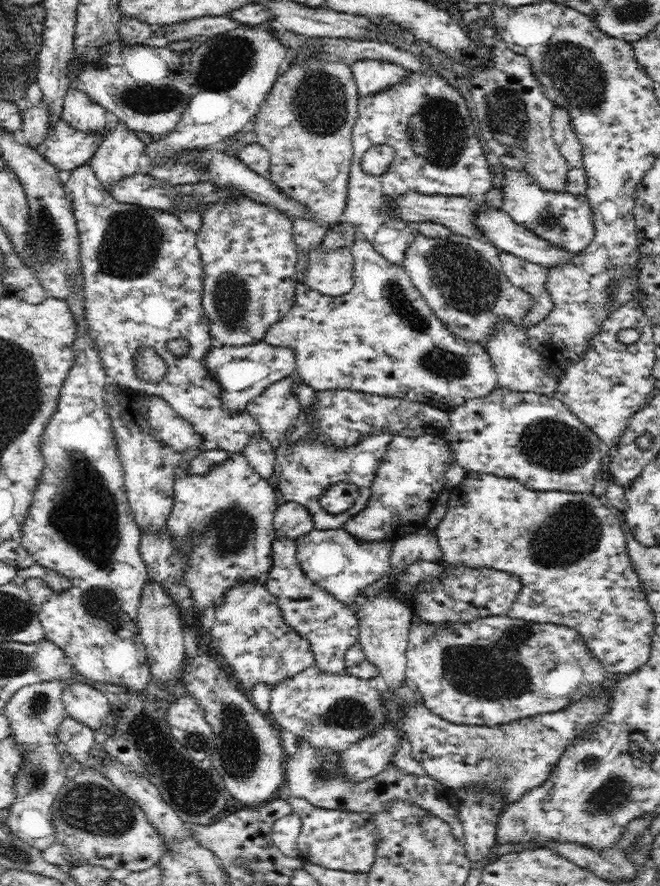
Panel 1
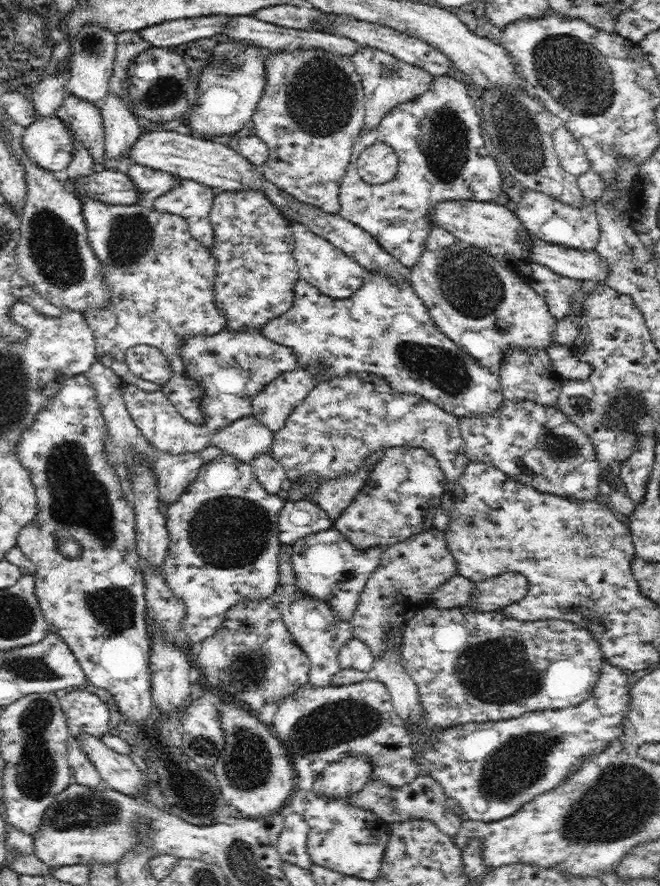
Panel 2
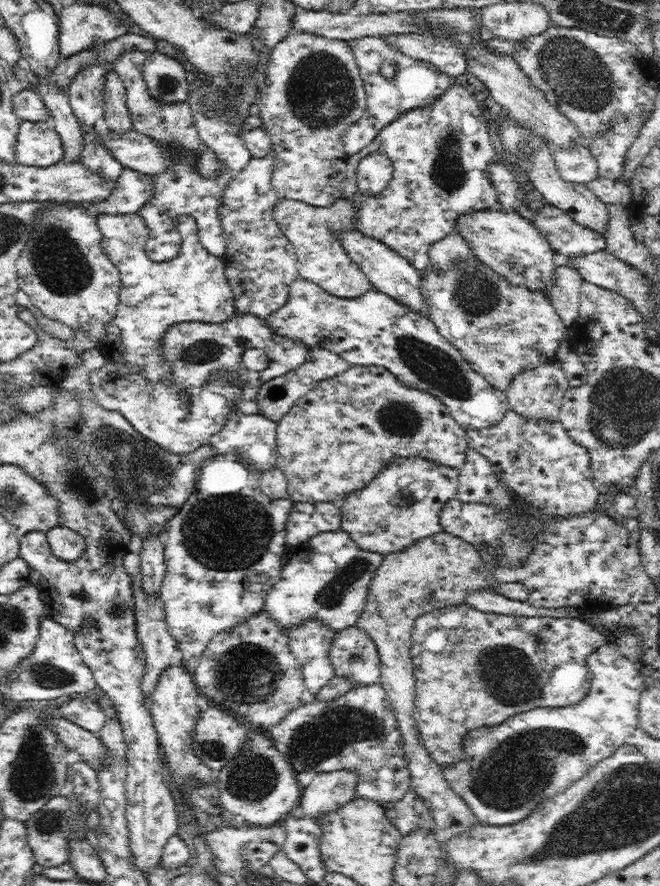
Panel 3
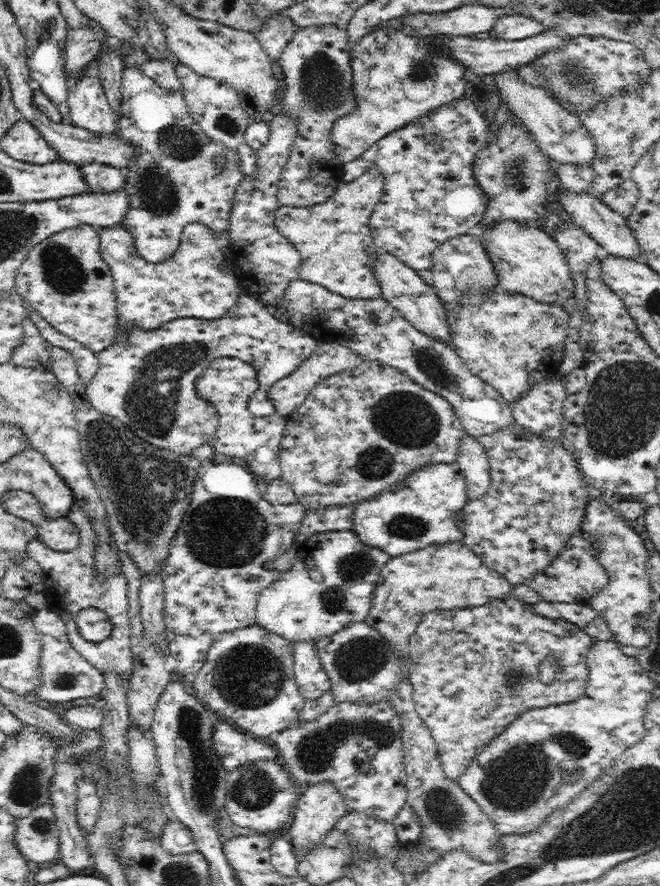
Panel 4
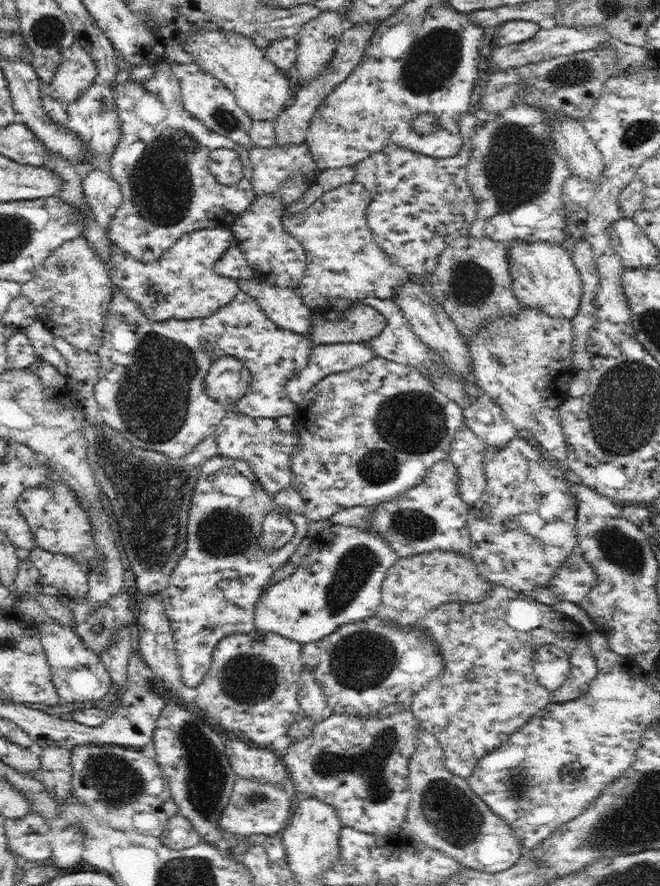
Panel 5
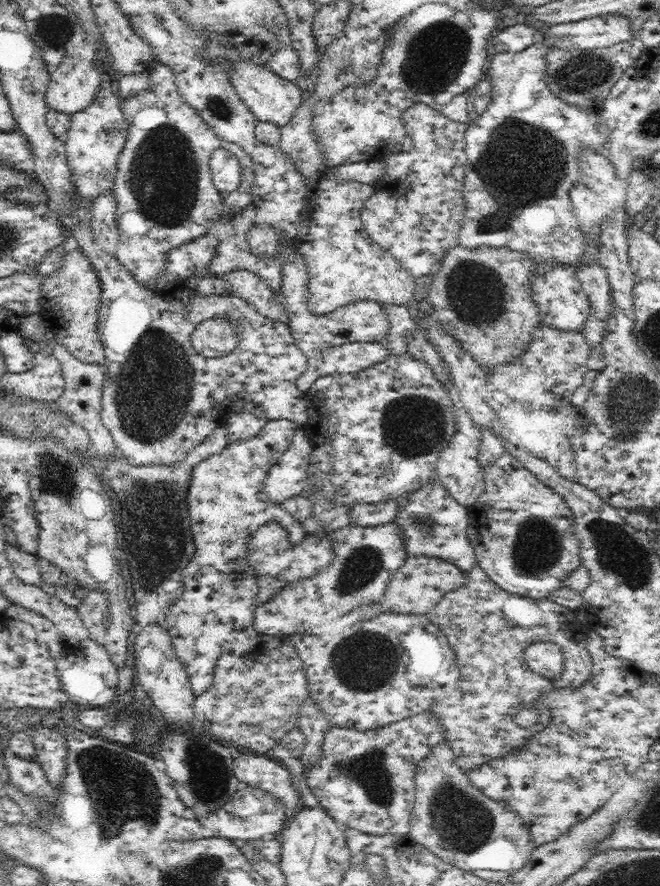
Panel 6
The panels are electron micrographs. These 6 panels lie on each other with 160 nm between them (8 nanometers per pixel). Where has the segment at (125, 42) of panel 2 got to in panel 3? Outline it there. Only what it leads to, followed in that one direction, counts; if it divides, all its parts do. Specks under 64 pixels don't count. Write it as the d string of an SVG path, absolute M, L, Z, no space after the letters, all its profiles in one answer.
M135 48L126 50L114 60L111 66L124 83L133 129L156 139L156 142L169 148L171 158L173 158L173 165L168 165L168 168L159 175L153 175L156 184L154 194L148 198L144 208L139 210L140 217L144 219L144 223L150 229L146 241L146 255L156 263L168 263L176 258L180 253L182 242L181 235L177 230L177 223L179 217L187 215L196 220L197 234L203 248L210 255L222 257L227 247L226 234L219 218L220 200L235 173L224 165L222 160L219 160L218 177L202 177L196 169L192 169L194 154L200 154L204 144L197 133L189 99L184 102L164 104L152 98L146 83L144 83L144 77L142 77L147 55Z

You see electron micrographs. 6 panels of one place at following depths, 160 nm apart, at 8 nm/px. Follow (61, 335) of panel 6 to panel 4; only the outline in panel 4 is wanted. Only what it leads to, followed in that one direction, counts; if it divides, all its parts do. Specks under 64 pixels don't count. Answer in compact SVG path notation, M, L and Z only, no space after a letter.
M83 225L54 234L36 244L16 271L14 291L19 293L58 332L99 354L118 336L117 302L113 276L100 253L99 228Z

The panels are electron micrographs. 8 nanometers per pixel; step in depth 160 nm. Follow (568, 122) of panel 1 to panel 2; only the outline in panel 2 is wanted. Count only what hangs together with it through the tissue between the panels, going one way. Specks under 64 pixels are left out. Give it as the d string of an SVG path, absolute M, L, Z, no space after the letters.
M561 121L556 122L556 128L553 132L553 147L566 172L579 177L580 174L591 170L590 159L588 159L583 146L561 124Z

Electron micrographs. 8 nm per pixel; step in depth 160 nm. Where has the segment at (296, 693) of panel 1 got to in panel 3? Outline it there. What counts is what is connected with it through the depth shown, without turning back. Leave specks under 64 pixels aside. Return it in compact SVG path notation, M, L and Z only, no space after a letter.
M381 684L358 685L346 692L341 698L331 702L318 701L304 704L288 712L278 724L267 731L275 747L286 756L295 771L314 770L332 772L332 770L353 770L357 774L356 798L376 802L384 807L404 799L410 788L410 773L404 758L402 733L395 717L394 707L388 700L388 694Z

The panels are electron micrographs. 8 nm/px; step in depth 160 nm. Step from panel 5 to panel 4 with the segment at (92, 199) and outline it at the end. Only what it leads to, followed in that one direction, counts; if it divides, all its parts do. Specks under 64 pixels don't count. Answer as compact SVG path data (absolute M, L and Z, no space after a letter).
M88 162L81 166L90 193L109 194L118 192L125 187L125 171L100 162Z

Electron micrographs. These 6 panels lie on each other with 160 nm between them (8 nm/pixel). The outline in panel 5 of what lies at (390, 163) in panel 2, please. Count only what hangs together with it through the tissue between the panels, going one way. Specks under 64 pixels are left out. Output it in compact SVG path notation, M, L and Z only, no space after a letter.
M344 183L331 189L304 214L284 216L284 229L298 240L305 251L306 271L296 287L304 304L314 311L320 304L328 304L333 297L362 300L376 297L392 299L396 289L409 280L409 272L382 251L372 238L366 210L372 195L362 183Z

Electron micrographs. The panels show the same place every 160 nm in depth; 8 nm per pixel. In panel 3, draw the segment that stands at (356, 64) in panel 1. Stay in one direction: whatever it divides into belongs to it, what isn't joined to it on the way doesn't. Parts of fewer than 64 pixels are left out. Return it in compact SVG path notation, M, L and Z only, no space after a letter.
M384 37L352 39L349 45L353 50L367 96L364 114L343 134L344 150L349 156L368 146L384 126L388 126L400 115L436 102L455 82L455 77L449 77L434 65L402 54L400 49L390 45Z

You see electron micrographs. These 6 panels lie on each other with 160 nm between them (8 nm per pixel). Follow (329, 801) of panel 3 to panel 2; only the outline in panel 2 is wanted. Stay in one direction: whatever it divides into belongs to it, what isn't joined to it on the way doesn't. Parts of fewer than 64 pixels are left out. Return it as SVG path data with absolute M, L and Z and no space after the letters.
M348 756L327 763L313 782L313 791L326 799L344 799L358 794L373 776L371 762L363 756Z

